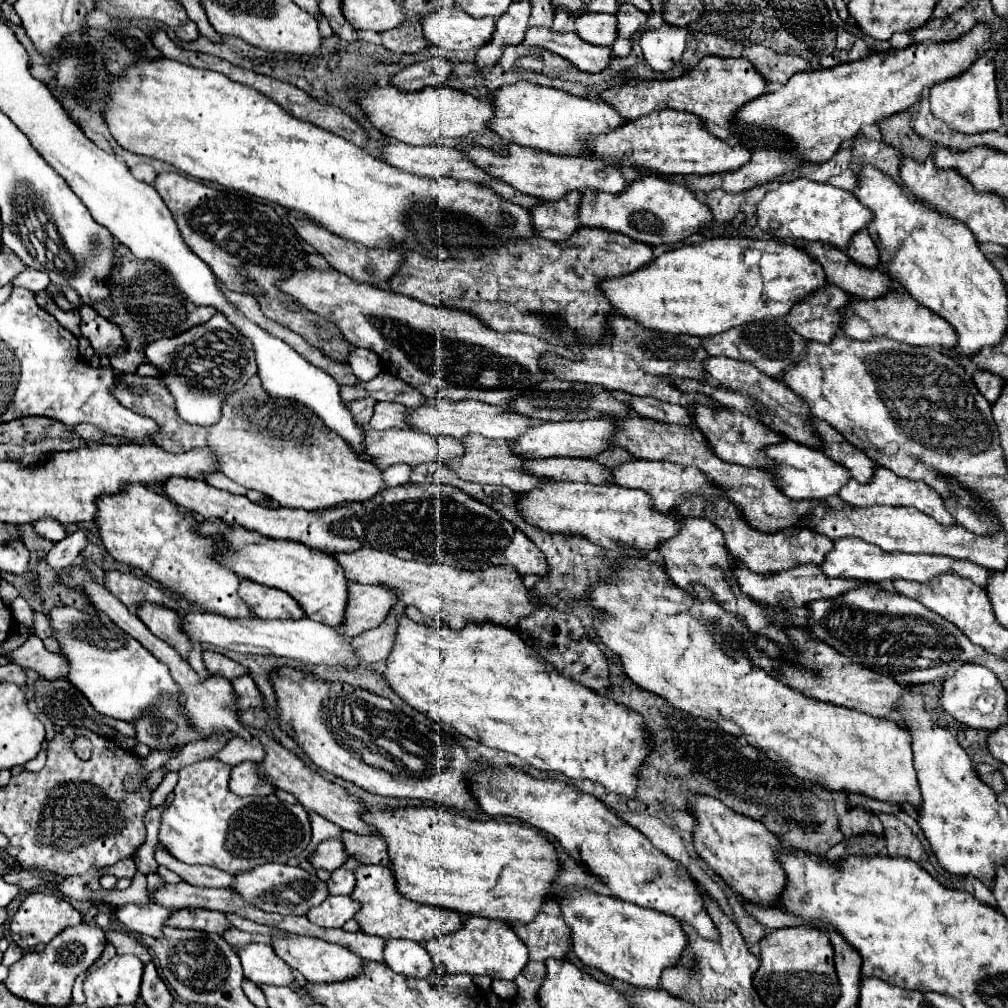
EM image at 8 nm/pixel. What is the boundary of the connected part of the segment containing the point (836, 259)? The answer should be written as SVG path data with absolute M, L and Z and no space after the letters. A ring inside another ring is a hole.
M794 241L794 245L802 247L822 265L828 283L834 283L852 297L876 299L894 287L892 279L882 273L882 269L864 269L848 259L844 251L832 249L832 245L824 245L820 241Z

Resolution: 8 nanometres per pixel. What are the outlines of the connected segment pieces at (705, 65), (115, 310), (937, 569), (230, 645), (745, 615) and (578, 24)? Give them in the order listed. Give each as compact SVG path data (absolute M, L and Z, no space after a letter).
M714 55L702 57L698 65L676 79L636 79L636 85L630 85L630 79L620 85L600 93L600 101L610 105L620 113L622 119L638 119L656 109L676 109L694 113L704 125L706 131L714 137L728 141L732 133L728 133L728 125L732 125L732 113L740 109L740 105L756 99L766 91L766 81L756 73L754 65L748 59L720 59Z
M114 243L114 265L106 281L114 299L110 303L108 321L114 321L120 327L126 343L112 355L110 365L120 373L134 373L138 365L148 363L144 355L144 347L148 343L160 337L180 335L196 325L202 325L216 315L216 309L192 305L182 295L172 295L172 279L160 265L156 265L154 261L140 261L122 243Z
M842 537L834 541L834 549L824 557L820 569L828 577L844 577L844 579L860 579L860 581L886 581L886 579L912 579L912 581L928 581L948 569L954 569L958 575L968 577L980 587L988 583L988 569L980 565L972 565L968 561L956 561L952 557L942 555L908 555L908 553L884 553L880 547L860 541L856 537Z
M190 611L182 617L180 627L193 645L193 649L188 653L188 661L198 671L201 679L211 675L204 667L202 660L199 643L204 643L204 639L217 639L217 645L228 650L288 657L288 659L296 659L304 665L338 665L338 667L346 667L346 669L354 669L360 665L360 661L356 661L350 641L346 637L340 637L340 633L336 633L334 627L310 621L308 617L302 617L302 619L256 619L256 617L228 619L228 617L222 617L216 613Z
M678 515L678 521L680 529L676 537L656 545L656 551L664 559L664 571L670 581L682 589L688 589L688 593L692 593L692 583L702 583L706 589L712 591L714 601L726 611L740 615L752 633L760 633L776 643L788 641L788 637L784 637L784 629L776 629L776 625L768 625L768 621L764 621L764 613L760 613L760 603L750 601L750 597L740 591L736 581L732 581L734 561L732 557L728 557L728 549L724 549L724 537L720 537L716 525L712 525L712 521L708 521L706 517L690 515Z
M582 13L574 17L574 31L592 45L606 45L616 37L616 17L606 13Z

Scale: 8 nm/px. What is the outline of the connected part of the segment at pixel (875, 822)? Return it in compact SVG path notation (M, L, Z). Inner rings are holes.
M850 807L840 817L840 831L842 831L844 837L852 837L852 835L858 835L858 833L882 835L882 823L876 815L872 815L864 807Z

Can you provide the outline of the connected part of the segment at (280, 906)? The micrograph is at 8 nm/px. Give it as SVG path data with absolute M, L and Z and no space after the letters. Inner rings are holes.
M266 863L250 871L234 873L230 889L236 895L240 895L248 905L262 909L266 913L280 913L280 915L306 915L310 907L320 905L320 901L328 897L326 883L320 881L316 875L310 875L300 867L290 867L282 863Z

